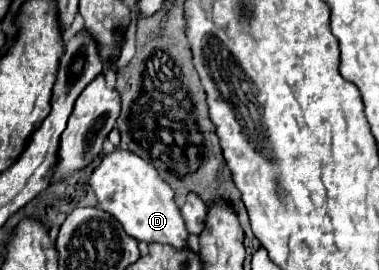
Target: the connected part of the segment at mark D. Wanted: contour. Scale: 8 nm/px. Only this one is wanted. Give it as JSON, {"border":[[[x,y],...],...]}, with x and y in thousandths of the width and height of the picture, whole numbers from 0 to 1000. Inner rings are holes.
{"border":[[[306,548],[269,578],[264,607],[243,630],[237,689],[259,733],[259,763],[296,793],[332,852],[332,867],[380,896],[422,896],[480,919],[496,889],[496,859],[475,778],[459,748],[454,696],[375,593],[343,556]]]}

